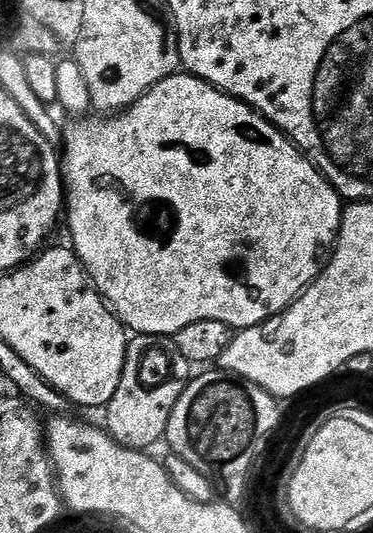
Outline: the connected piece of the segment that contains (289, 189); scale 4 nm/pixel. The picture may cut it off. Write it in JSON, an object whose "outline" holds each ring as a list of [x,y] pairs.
{"outline":[[[176,72],[161,80],[132,106],[110,116],[83,116],[62,135],[61,171],[65,191],[65,222],[71,233],[70,245],[83,263],[92,286],[128,331],[135,334],[173,336],[197,320],[221,320],[232,331],[263,326],[293,305],[299,295],[315,281],[330,255],[339,225],[343,219],[344,199],[331,186],[331,181],[318,170],[311,159],[262,114],[251,109],[238,98],[218,90],[192,74]]]}

